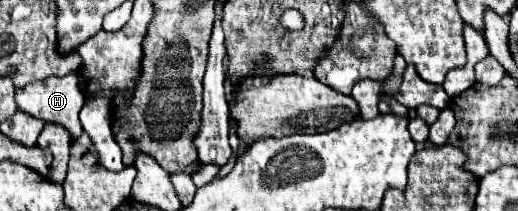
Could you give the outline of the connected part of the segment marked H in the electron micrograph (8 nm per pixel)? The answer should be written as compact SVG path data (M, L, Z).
M68 74L68 76L50 76L42 82L32 82L30 86L24 86L22 90L16 90L16 104L22 112L40 118L44 122L58 122L62 126L66 126L72 134L72 138L78 138L82 134L82 124L78 120L78 112L84 104L82 92L78 90L78 76L76 74Z

